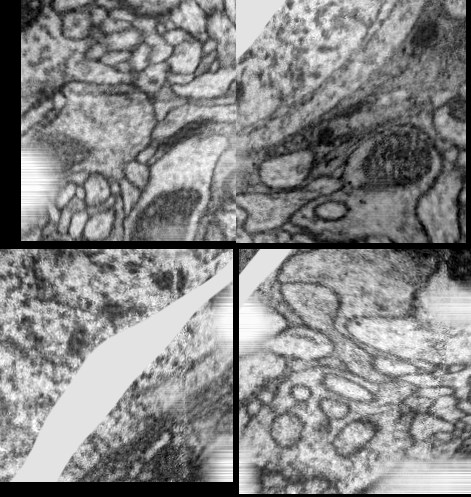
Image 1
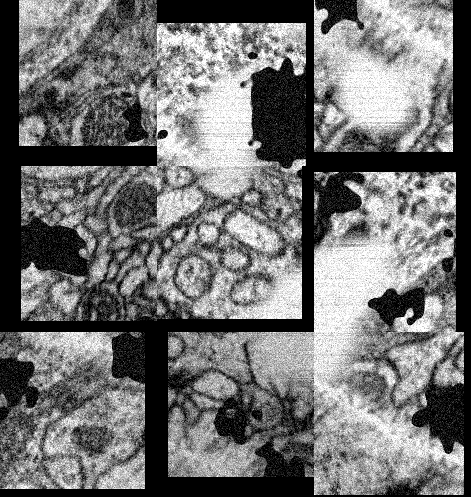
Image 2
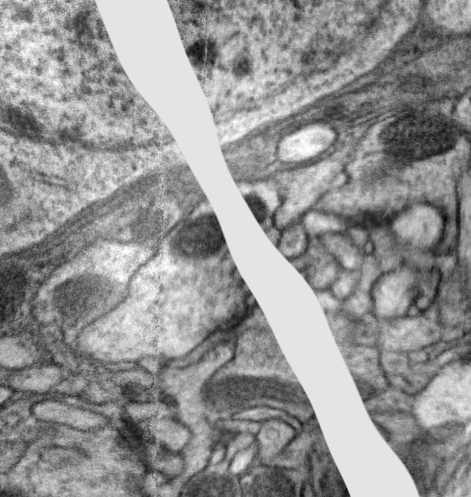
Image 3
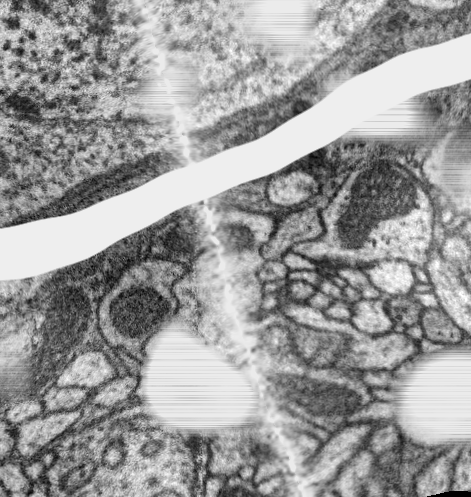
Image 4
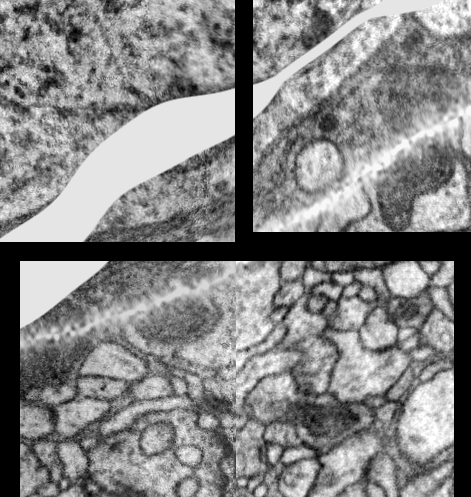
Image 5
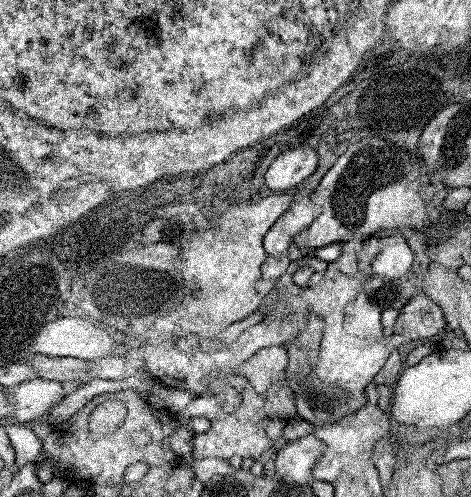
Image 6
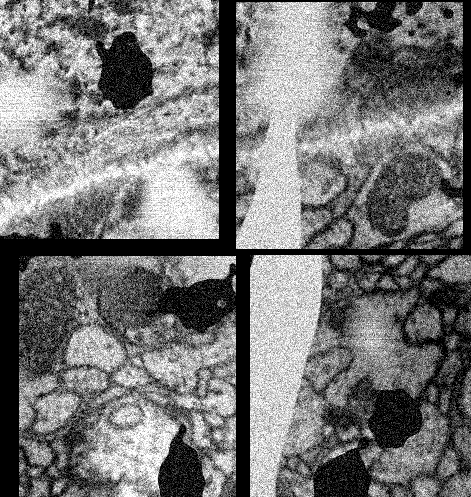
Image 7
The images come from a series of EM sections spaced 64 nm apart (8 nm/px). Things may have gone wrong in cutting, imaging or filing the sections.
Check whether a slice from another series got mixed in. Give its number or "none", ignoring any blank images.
none

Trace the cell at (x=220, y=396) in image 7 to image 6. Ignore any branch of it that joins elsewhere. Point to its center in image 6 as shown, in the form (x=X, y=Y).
(x=203, y=406)

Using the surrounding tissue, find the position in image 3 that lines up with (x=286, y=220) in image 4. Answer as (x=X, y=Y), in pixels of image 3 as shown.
(x=300, y=176)

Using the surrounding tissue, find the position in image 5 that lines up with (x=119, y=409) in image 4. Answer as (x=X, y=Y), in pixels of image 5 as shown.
(x=150, y=407)

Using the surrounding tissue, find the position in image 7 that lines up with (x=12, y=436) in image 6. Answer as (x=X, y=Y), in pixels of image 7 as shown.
(x=24, y=449)

